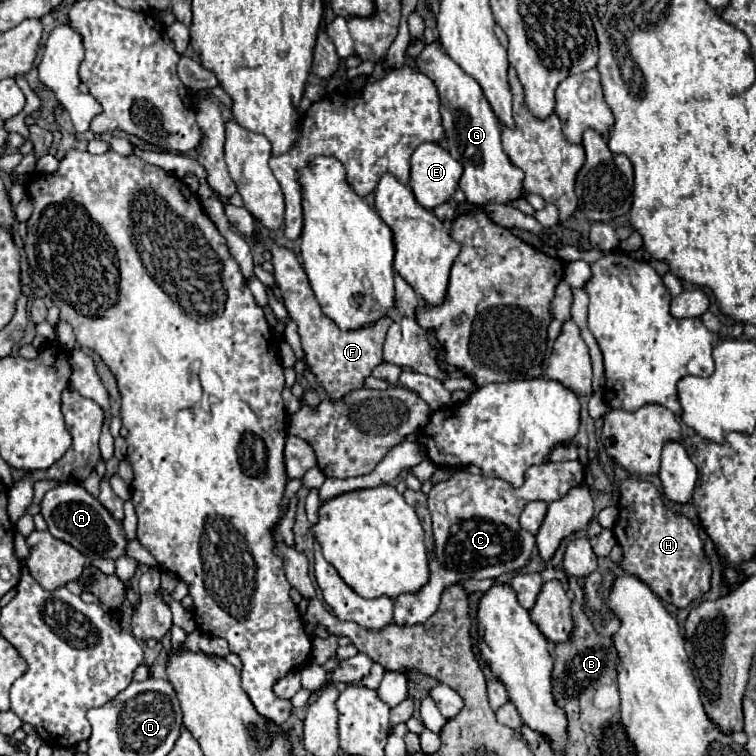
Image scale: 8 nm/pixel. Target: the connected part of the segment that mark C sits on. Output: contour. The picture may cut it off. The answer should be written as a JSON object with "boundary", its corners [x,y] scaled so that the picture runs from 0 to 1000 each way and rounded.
{"boundary":[[[722,611],[701,616],[690,643],[677,643],[664,632],[627,630],[606,622],[595,635],[577,640],[566,653],[571,677],[571,698],[577,714],[577,741],[569,741],[569,770],[553,786],[532,786],[521,796],[521,823],[526,828],[550,828],[563,823],[582,799],[582,786],[590,775],[622,765],[659,765],[667,757],[693,751],[709,725],[709,712],[688,698],[688,677],[704,661],[722,667],[741,661],[754,646],[772,638],[772,616],[759,611]]]}

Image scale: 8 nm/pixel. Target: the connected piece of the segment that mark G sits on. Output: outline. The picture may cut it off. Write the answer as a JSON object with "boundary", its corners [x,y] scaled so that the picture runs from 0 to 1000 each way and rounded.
{"boundary":[[[577,53],[550,74],[550,93],[566,98],[579,116],[582,124],[582,151],[585,167],[590,172],[593,201],[614,220],[614,230],[608,235],[608,249],[616,257],[616,265],[624,270],[659,267],[667,270],[672,265],[683,265],[690,254],[693,228],[675,214],[661,188],[661,167],[646,138],[635,111],[619,101],[585,63]]]}

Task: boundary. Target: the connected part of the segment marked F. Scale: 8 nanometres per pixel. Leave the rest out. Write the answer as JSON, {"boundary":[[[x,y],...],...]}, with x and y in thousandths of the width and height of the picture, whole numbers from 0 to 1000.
{"boundary":[[[304,270],[304,272],[296,272],[296,278],[299,278],[299,286],[302,286],[307,302],[312,302],[323,315],[339,315],[360,336],[357,347],[362,352],[362,370],[373,386],[373,402],[381,410],[384,423],[389,423],[394,429],[394,442],[399,450],[405,484],[418,497],[418,503],[429,511],[434,526],[450,529],[458,521],[463,521],[466,516],[481,513],[481,503],[487,497],[492,497],[492,489],[503,479],[508,479],[505,476],[505,455],[508,455],[508,444],[511,444],[513,431],[521,426],[519,415],[526,413],[526,405],[519,405],[511,418],[505,418],[503,423],[497,423],[489,431],[452,439],[437,421],[431,421],[426,415],[426,410],[418,399],[418,392],[407,376],[405,360],[402,360],[399,349],[394,347],[392,336],[384,333],[381,328],[368,325],[360,315],[354,315],[349,310],[349,302],[344,299],[344,294],[339,294],[339,288],[333,288],[333,283],[328,283],[325,275],[312,275]]]}

